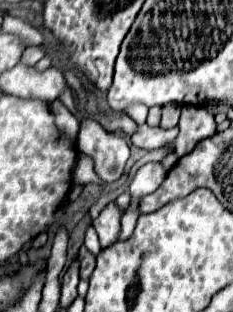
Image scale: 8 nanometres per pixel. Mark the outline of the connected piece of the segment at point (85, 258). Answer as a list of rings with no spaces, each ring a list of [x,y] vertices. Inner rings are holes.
[[[81,246],[81,250],[79,250],[79,276],[81,276],[81,280],[87,280],[93,272],[93,268],[95,268],[93,254],[89,254],[89,250],[85,246]]]

